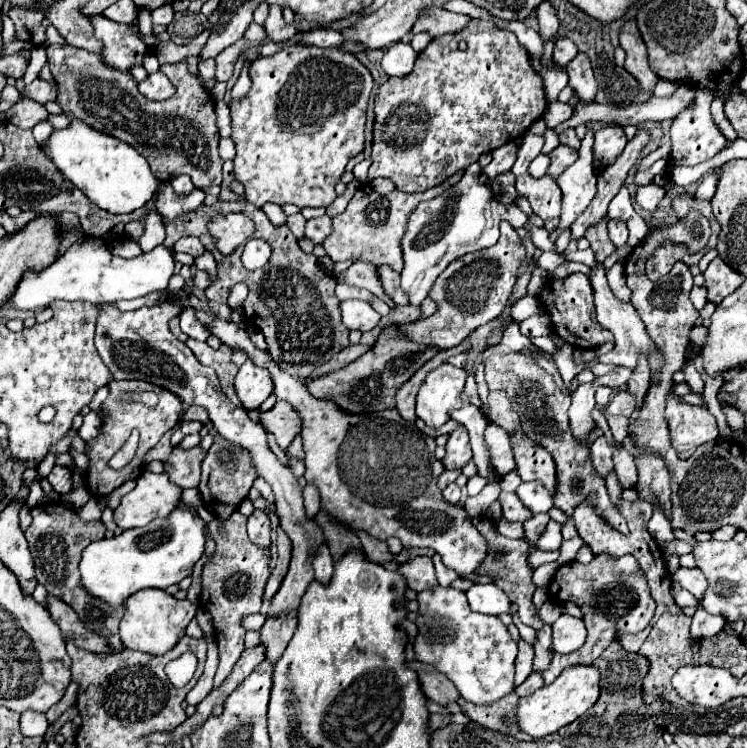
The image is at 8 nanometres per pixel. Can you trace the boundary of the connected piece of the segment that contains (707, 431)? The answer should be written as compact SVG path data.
M673 393L667 395L665 417L669 421L671 443L679 459L689 459L699 445L719 437L717 423L707 409L681 403Z

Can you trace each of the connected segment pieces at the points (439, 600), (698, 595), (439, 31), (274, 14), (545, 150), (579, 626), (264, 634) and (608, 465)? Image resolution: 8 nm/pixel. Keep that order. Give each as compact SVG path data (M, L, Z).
M433 587L427 591L417 593L417 619L415 625L419 629L413 647L415 647L415 659L421 663L429 663L441 673L445 673L467 701L473 701L475 705L489 705L507 693L513 691L513 661L517 657L517 643L511 639L507 627L493 615L481 615L469 611L469 605L465 601L465 593L451 589L451 587Z
M679 567L675 573L673 573L673 581L677 581L679 585L683 585L691 595L695 595L695 599L701 603L703 595L705 595L705 589L707 589L707 579L705 575L699 571L699 569L685 569L685 567Z
M429 7L423 9L421 15L417 17L417 23L411 27L411 33L429 33L431 37L441 37L447 33L457 33L465 27L465 23L469 21L467 15L459 15L459 13L451 13L445 11L441 7Z
M269 5L269 17L263 23L263 27L265 27L267 39L273 43L285 43L297 33L295 23L286 24L282 15L282 8L275 7L275 5Z
M549 127L545 129L543 134L544 146L542 148L542 153L548 155L552 150L559 146L560 141L558 135Z
M563 613L553 625L553 645L557 653L573 653L583 647L587 629L581 619Z
M297 611L267 617L261 629L261 643L265 643L267 659L271 663L275 663L283 655L289 639L295 633L295 627L297 627Z
M604 435L600 436L593 445L591 445L591 459L595 465L595 471L601 477L607 477L607 473L614 469L613 461L611 461L611 447L607 445Z

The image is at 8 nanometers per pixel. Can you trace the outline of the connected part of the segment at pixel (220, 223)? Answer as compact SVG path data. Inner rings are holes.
M229 213L229 215L215 215L207 223L209 235L215 239L215 247L221 255L231 255L241 243L253 237L255 225L243 213Z

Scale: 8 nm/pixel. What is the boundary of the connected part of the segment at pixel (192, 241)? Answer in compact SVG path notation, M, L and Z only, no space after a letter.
M183 237L175 243L175 251L177 253L189 253L193 259L197 259L205 253L205 247L201 245L201 241L197 237Z

